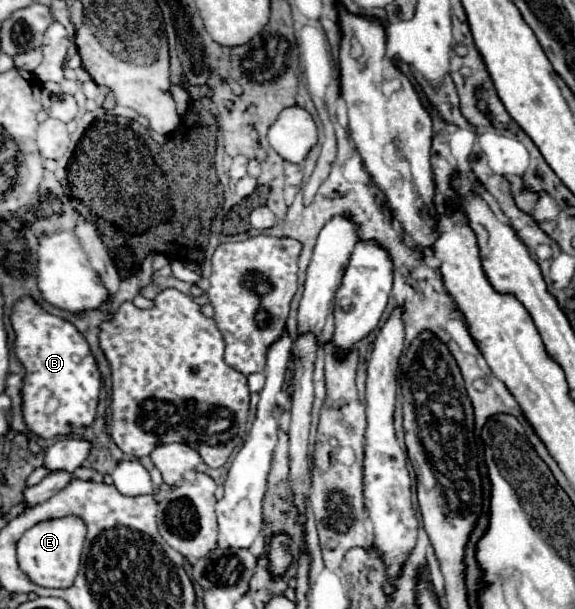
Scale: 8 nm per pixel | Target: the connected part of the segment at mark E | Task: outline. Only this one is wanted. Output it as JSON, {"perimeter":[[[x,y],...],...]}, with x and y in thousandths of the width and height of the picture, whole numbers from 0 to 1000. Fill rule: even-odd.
{"perimeter":[[[108,847],[108,851],[66,857],[28,893],[31,929],[49,946],[49,952],[56,952],[66,962],[77,966],[125,962],[136,939],[146,887],[150,887],[150,860],[139,851]]]}

